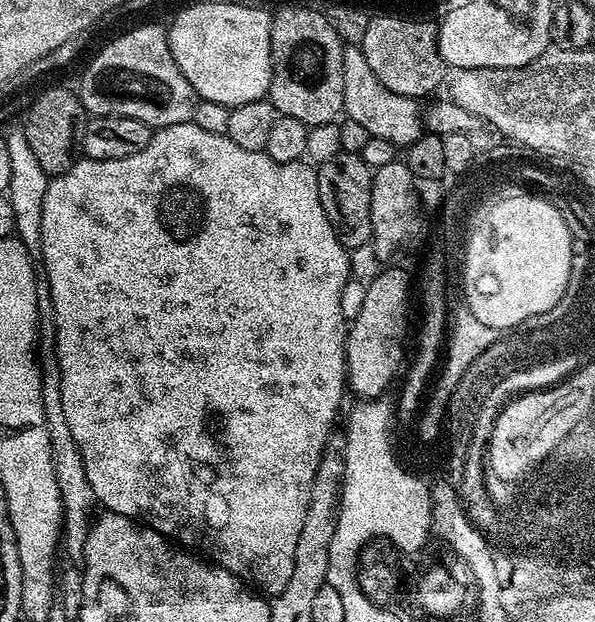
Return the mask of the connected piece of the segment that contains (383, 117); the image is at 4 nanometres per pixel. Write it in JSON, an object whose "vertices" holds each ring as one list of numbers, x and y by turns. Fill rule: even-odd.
{"vertices":[[352,44,341,53,342,88,344,89,343,113,349,118,358,120,362,128,373,138,390,140,397,148,407,148,422,133,422,106,417,99,407,98,398,92,390,92,370,72,370,64,366,64,366,56,359,45]]}

